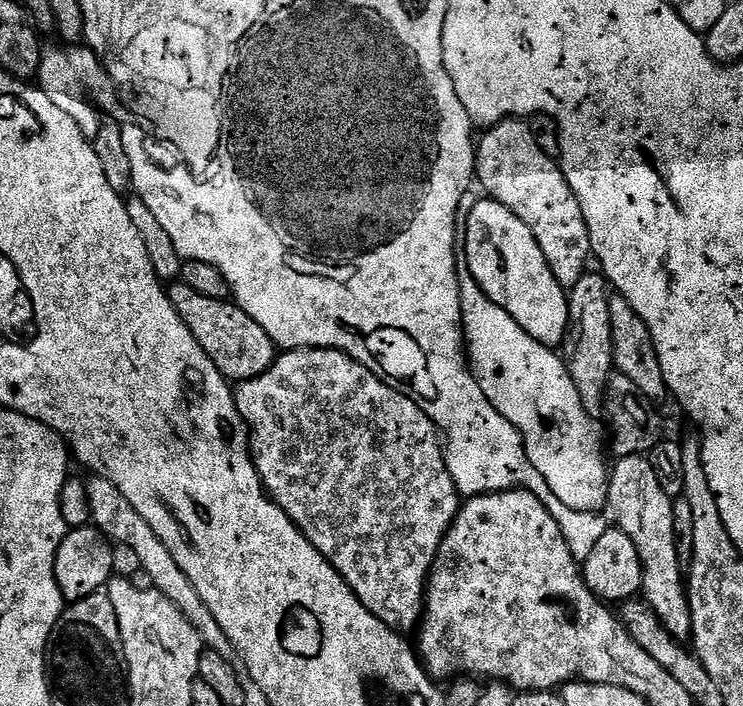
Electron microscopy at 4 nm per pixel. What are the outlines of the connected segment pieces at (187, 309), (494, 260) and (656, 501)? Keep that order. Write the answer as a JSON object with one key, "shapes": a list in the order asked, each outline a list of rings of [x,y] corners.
{"shapes":[[[[172,282],[166,288],[170,302],[174,310],[178,310],[178,318],[186,322],[186,330],[194,334],[198,346],[218,366],[218,370],[229,382],[249,380],[265,370],[275,362],[278,349],[276,343],[231,299],[219,300],[218,298],[206,298],[206,294],[198,294],[191,286],[182,282]]],[[[480,198],[468,212],[468,221],[463,221],[462,235],[468,239],[468,260],[476,280],[484,284],[486,294],[502,306],[538,342],[556,346],[564,339],[568,328],[568,297],[566,290],[554,278],[546,262],[546,254],[538,246],[534,234],[522,218],[512,215],[506,206],[497,200]]],[[[637,454],[635,456],[621,456],[611,465],[608,477],[608,502],[607,511],[612,511],[611,519],[615,527],[621,528],[634,542],[638,550],[638,558],[642,566],[642,578],[644,586],[642,589],[642,599],[644,603],[651,606],[654,614],[666,626],[666,630],[681,642],[687,641],[692,635],[692,615],[688,605],[688,593],[686,591],[686,576],[682,571],[682,560],[680,564],[680,552],[676,549],[678,537],[674,534],[674,510],[672,509],[673,497],[662,490],[662,485],[658,482],[658,474],[654,470],[651,459],[647,455]]]]}

